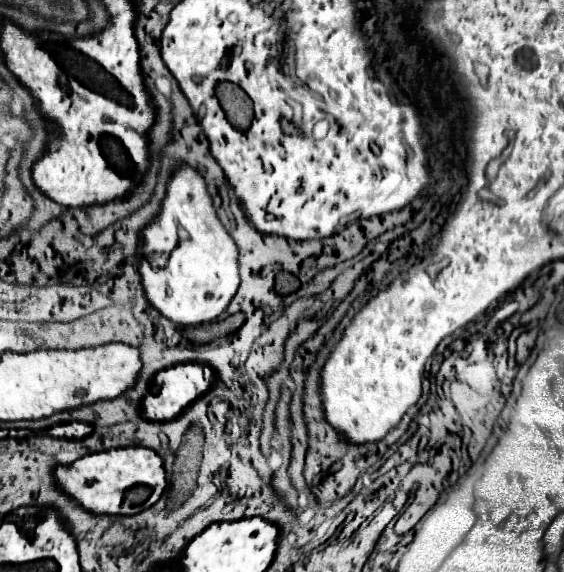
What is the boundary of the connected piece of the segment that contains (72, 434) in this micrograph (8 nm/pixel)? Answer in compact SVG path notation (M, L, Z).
M68 422L68 424L58 424L58 426L52 426L48 428L50 436L56 436L56 438L84 438L84 436L90 436L94 432L92 424L86 424L86 422Z

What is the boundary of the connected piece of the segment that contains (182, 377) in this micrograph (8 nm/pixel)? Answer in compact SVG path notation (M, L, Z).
M178 364L166 370L160 370L154 376L152 392L148 392L142 400L142 418L150 422L166 422L176 418L192 400L208 392L208 388L214 384L214 372L204 364Z

